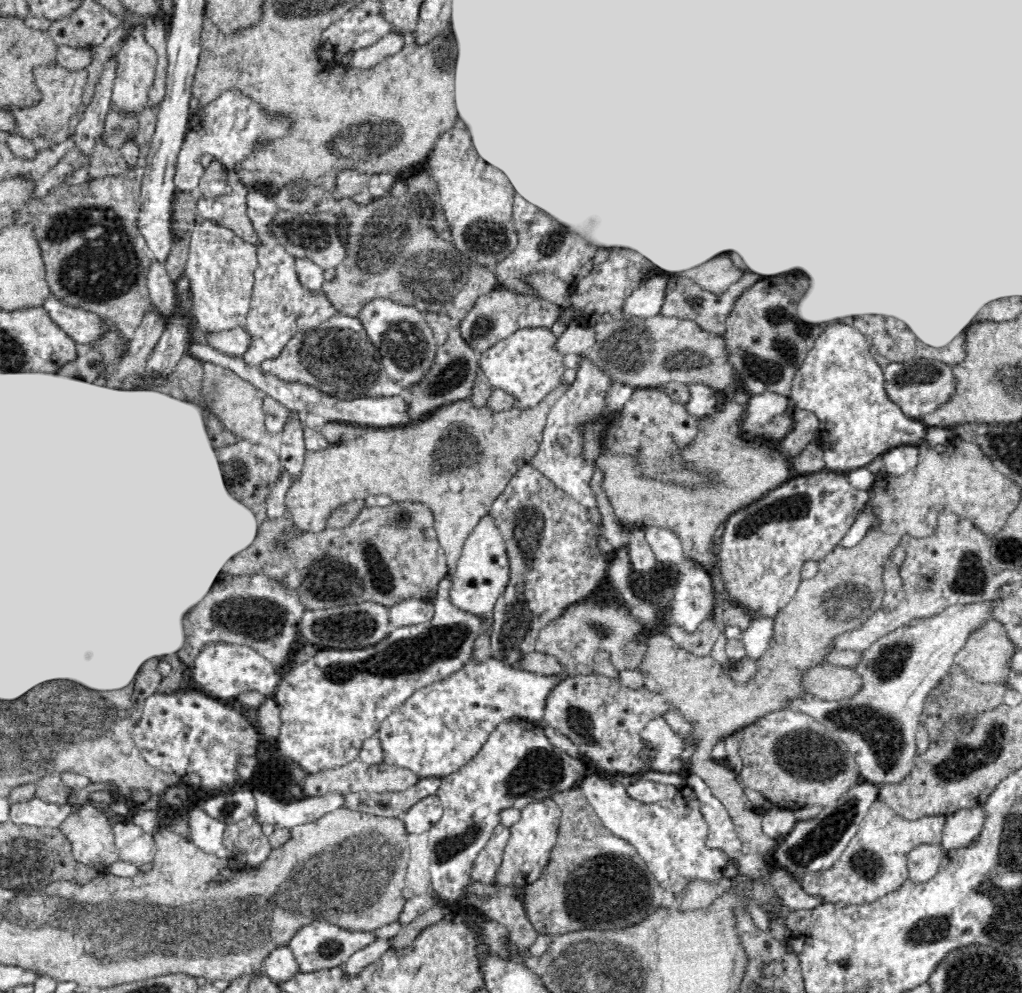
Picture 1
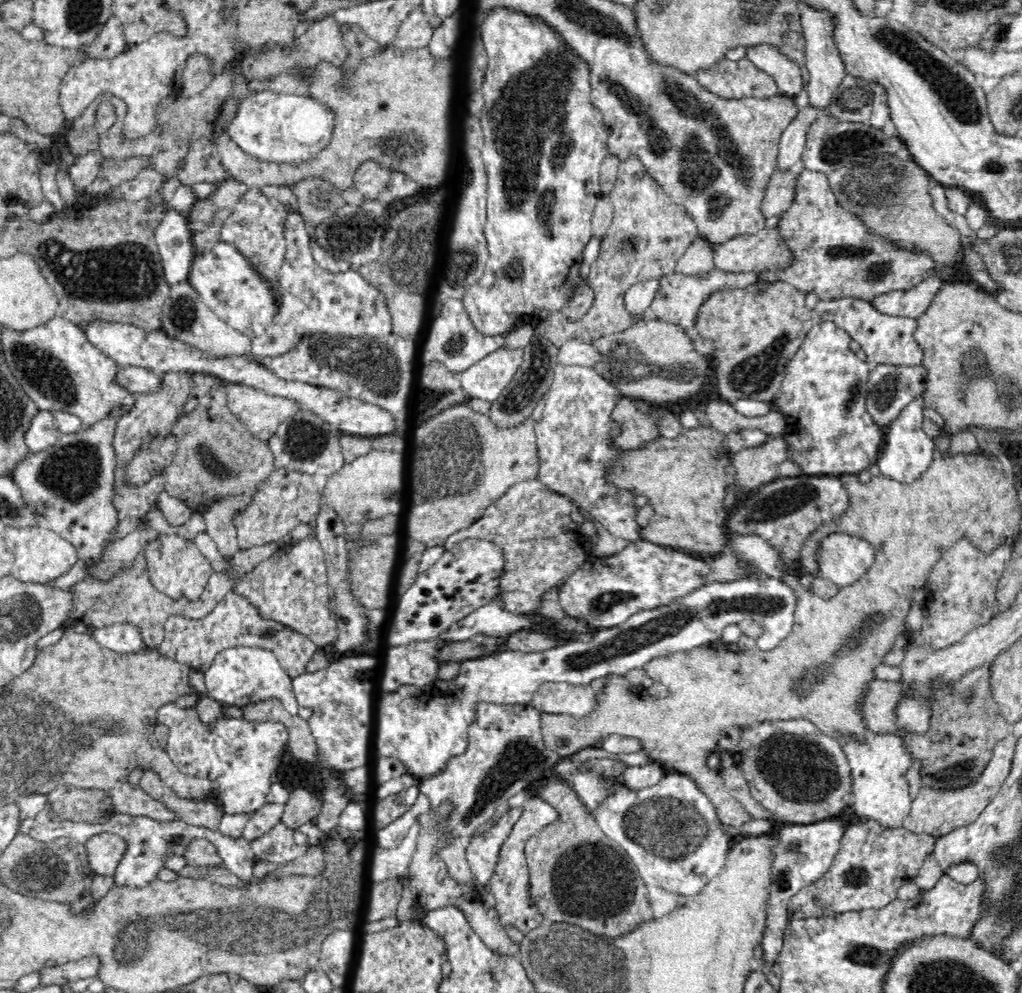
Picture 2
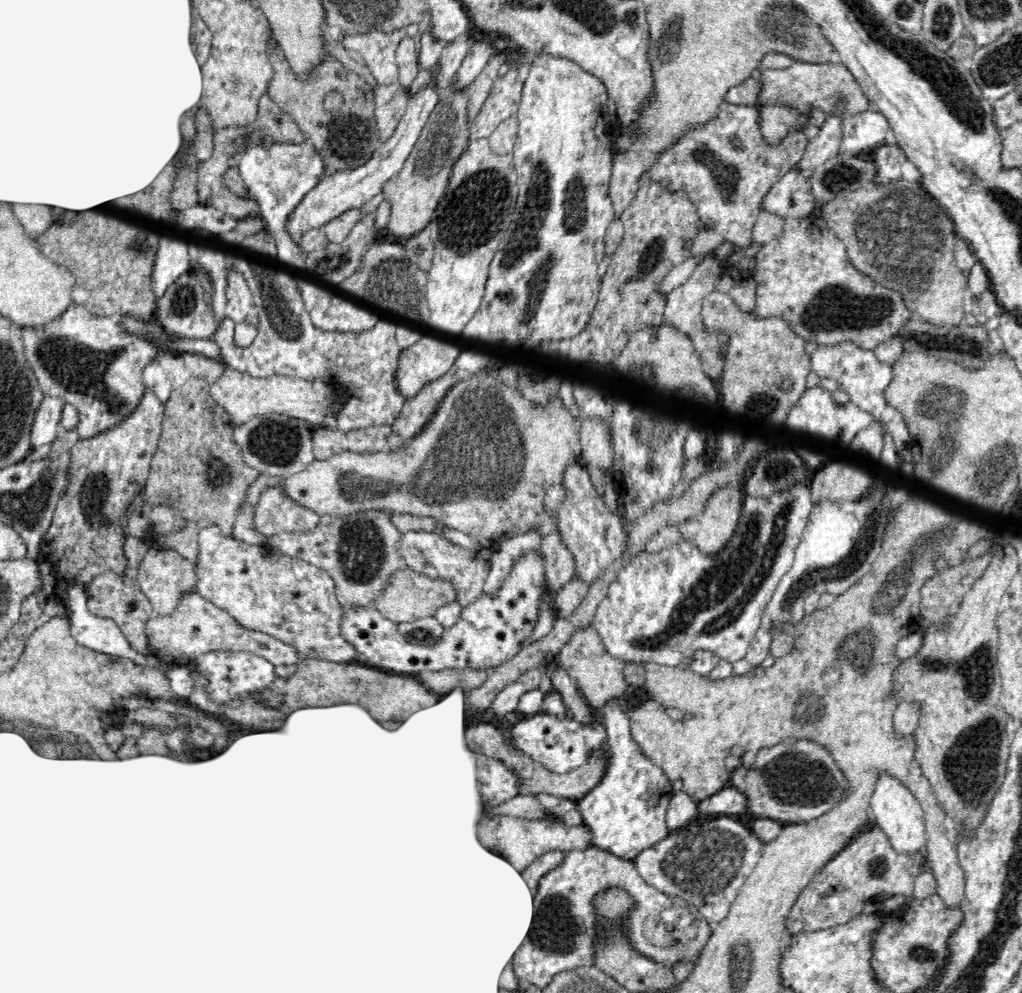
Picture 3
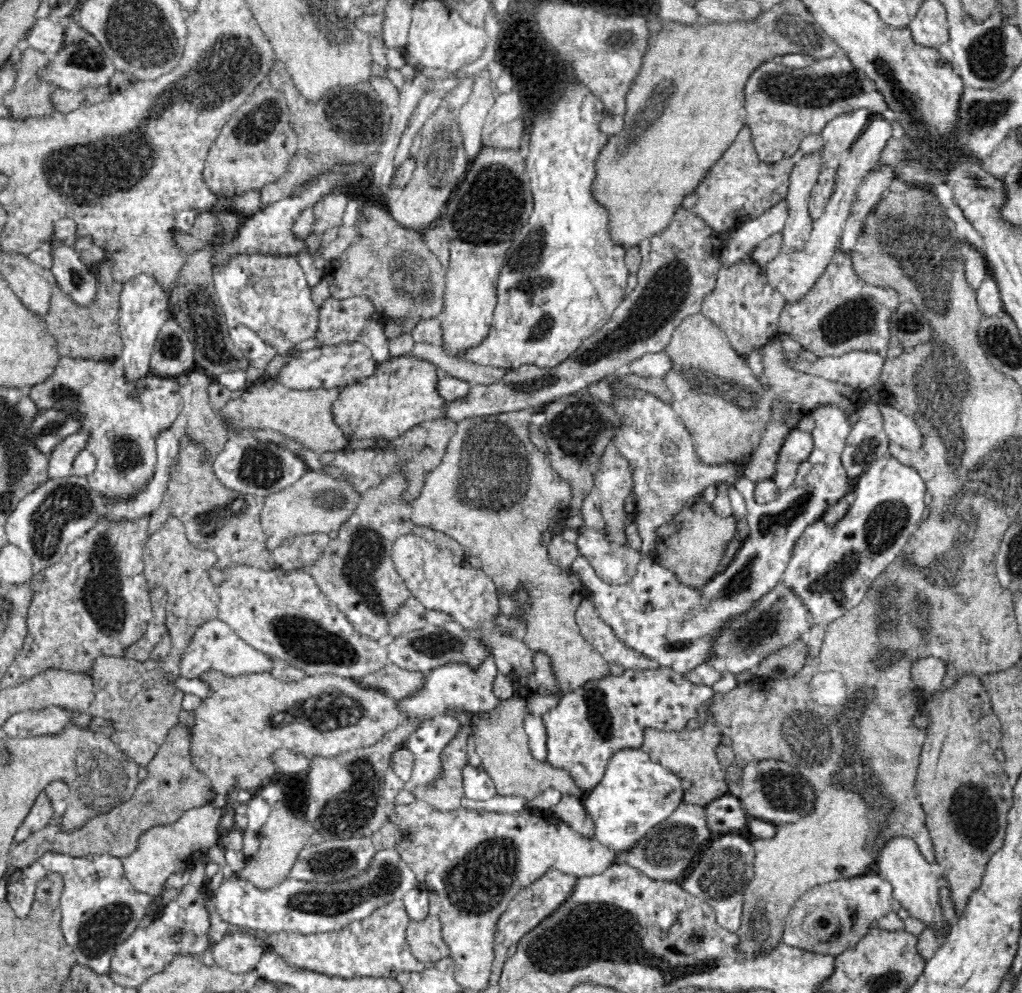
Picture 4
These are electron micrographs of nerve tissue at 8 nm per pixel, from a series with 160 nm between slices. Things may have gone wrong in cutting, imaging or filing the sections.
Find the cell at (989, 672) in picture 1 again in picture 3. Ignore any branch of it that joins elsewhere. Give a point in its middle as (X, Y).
(1017, 645)

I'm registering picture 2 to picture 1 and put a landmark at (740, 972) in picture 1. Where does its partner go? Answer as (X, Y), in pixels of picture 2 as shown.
(716, 961)

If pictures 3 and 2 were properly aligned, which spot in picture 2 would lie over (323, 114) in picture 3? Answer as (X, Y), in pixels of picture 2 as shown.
(328, 76)

